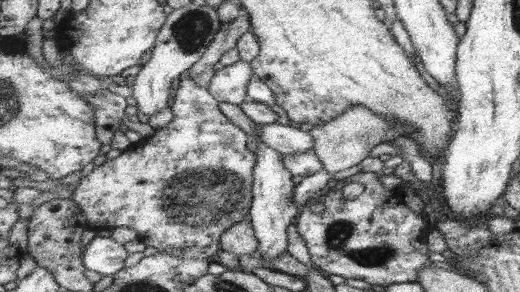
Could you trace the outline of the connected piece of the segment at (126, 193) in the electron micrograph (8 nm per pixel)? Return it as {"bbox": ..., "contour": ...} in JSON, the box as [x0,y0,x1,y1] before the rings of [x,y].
{"bbox":[74,70,257,262],"contour":[[[190,70],[184,72],[180,76],[180,87],[174,92],[174,98],[171,102],[170,108],[174,112],[174,121],[168,127],[159,129],[143,141],[136,144],[131,144],[130,147],[124,150],[120,155],[113,159],[107,159],[102,165],[94,167],[90,173],[81,179],[78,186],[74,191],[74,202],[82,208],[82,212],[88,219],[88,226],[92,229],[113,229],[118,226],[127,226],[134,229],[138,237],[147,245],[156,248],[159,252],[165,252],[172,256],[187,256],[182,249],[194,251],[191,253],[193,258],[205,258],[211,262],[216,261],[216,256],[221,252],[221,238],[229,228],[235,224],[242,222],[247,216],[250,215],[250,208],[253,204],[253,184],[255,181],[255,168],[257,168],[257,153],[248,150],[248,144],[251,141],[251,136],[248,136],[242,128],[238,128],[236,124],[232,124],[228,120],[226,114],[222,114],[220,110],[220,102],[210,93],[209,88],[202,88],[198,86],[192,78],[190,78]]]}

